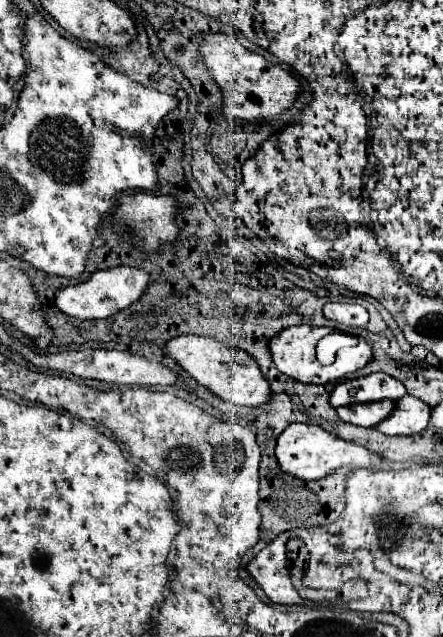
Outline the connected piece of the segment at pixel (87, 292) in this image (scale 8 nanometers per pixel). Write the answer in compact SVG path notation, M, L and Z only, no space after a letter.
M117 266L111 270L97 270L87 282L65 286L55 294L55 306L65 312L67 316L79 320L93 320L93 318L109 318L119 310L125 310L133 302L137 302L149 286L149 274L141 268L131 266Z

